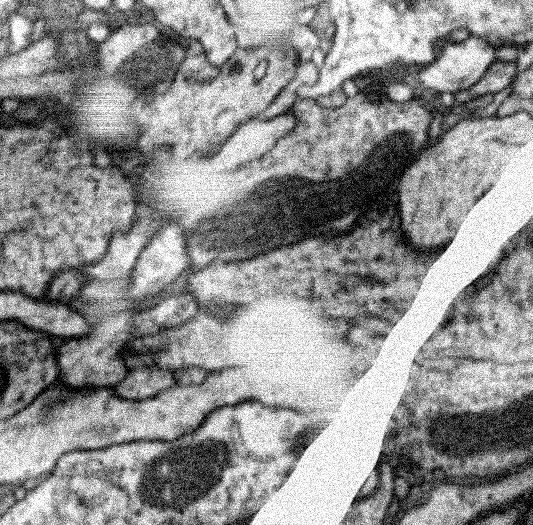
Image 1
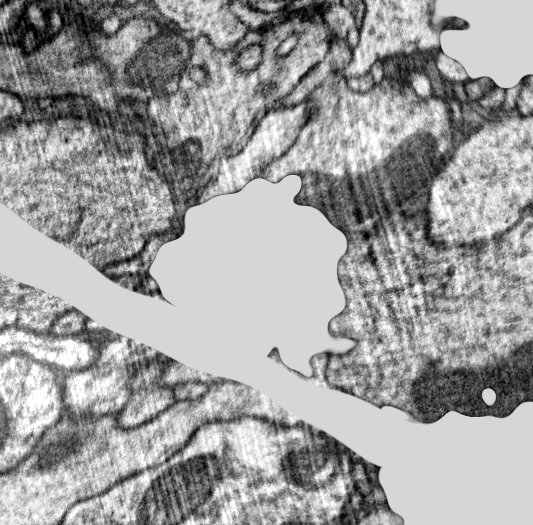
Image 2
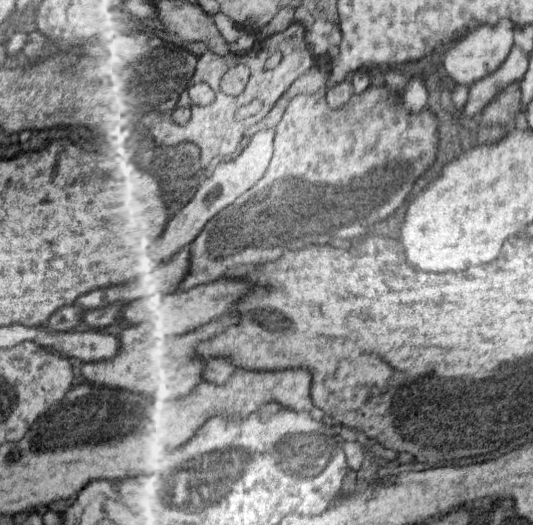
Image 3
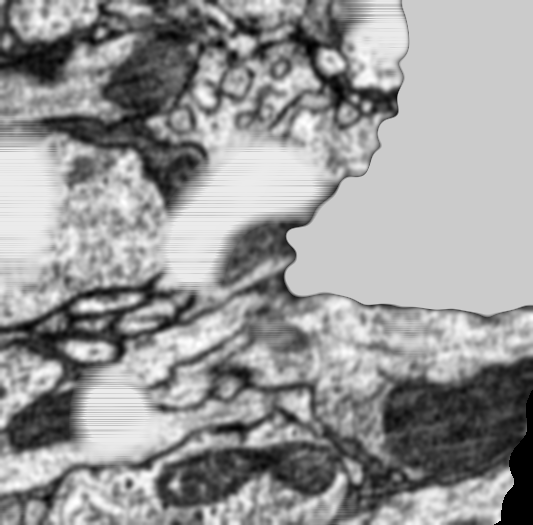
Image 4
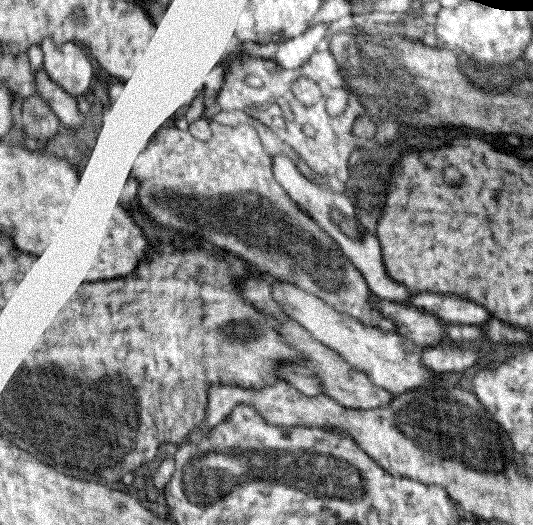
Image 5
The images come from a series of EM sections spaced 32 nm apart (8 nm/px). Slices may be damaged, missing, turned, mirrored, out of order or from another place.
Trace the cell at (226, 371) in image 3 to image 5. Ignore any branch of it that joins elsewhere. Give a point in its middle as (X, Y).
(294, 374)

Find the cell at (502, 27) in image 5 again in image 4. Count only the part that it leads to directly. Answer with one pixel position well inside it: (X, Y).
(38, 20)

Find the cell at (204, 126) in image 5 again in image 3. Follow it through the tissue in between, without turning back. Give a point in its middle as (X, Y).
(337, 97)

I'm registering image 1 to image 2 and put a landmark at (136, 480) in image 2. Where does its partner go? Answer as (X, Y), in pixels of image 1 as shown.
(141, 449)

